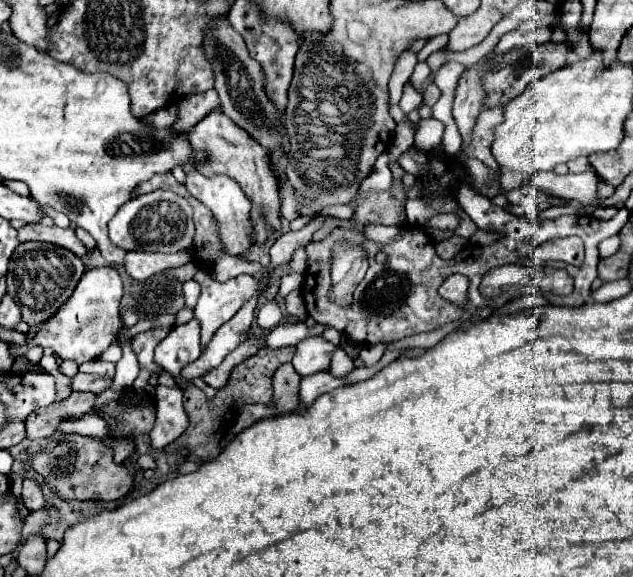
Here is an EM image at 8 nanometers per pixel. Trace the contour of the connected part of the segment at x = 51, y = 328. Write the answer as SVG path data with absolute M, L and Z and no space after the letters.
M97 267L87 271L73 295L61 309L45 323L41 323L39 331L33 333L33 343L39 347L51 347L61 359L73 359L79 365L101 355L109 345L121 345L127 341L121 337L123 321L119 315L119 303L123 297L123 283L115 269Z

